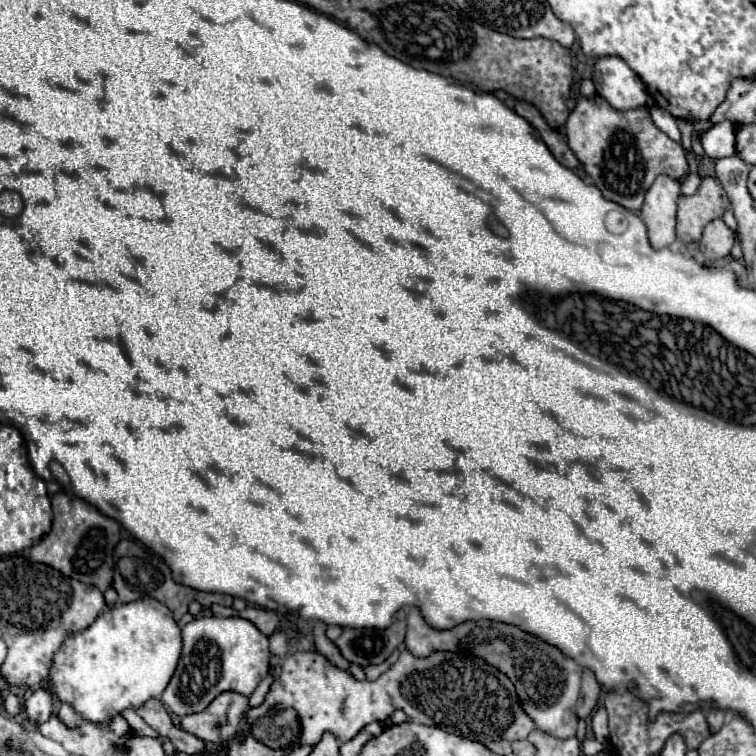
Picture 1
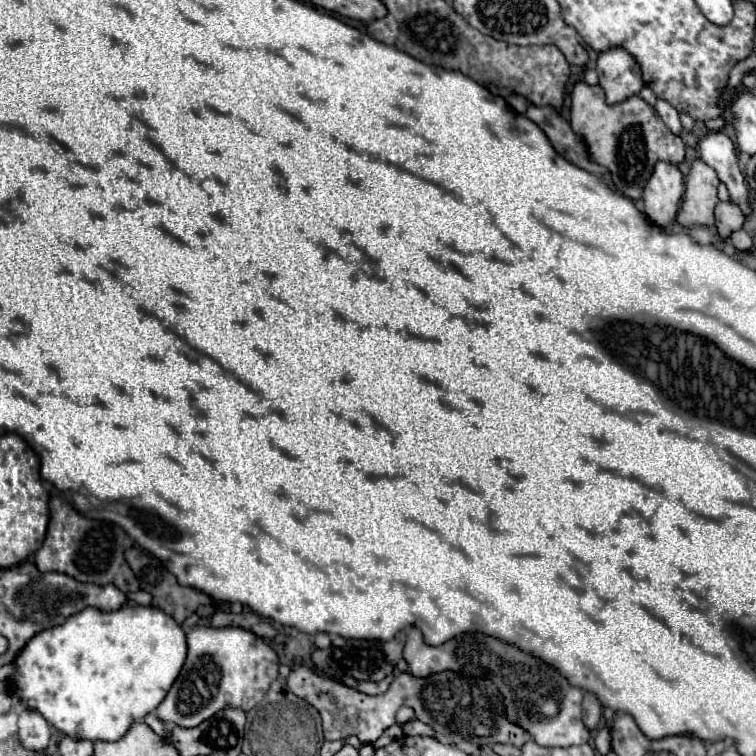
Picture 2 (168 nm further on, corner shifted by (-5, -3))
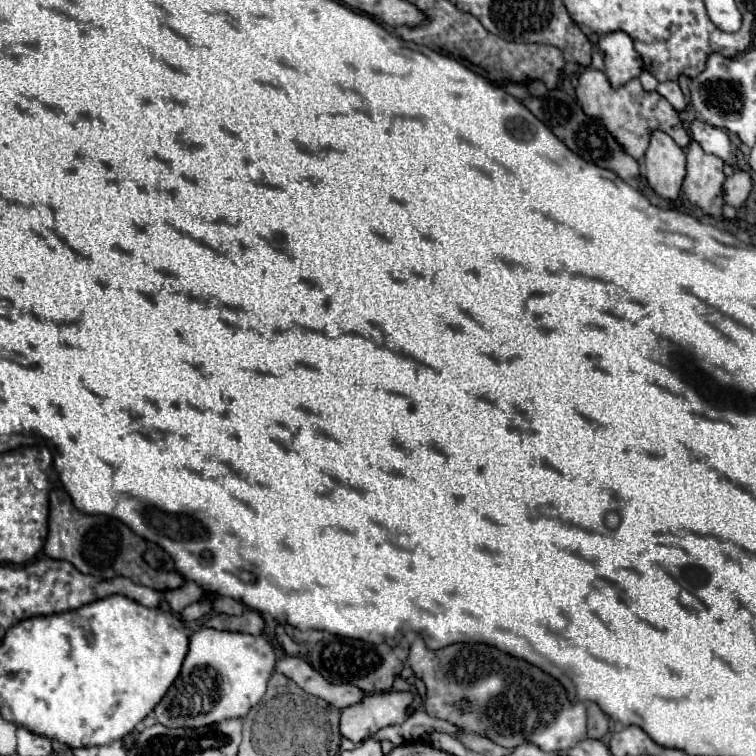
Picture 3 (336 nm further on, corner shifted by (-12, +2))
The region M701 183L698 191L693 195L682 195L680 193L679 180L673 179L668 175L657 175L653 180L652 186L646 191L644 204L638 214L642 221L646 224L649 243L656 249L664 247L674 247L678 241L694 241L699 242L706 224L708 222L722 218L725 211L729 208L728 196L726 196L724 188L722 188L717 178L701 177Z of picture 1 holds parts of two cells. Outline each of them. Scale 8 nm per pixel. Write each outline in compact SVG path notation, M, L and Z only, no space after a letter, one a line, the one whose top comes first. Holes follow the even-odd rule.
M657 175L638 212L646 224L649 243L656 249L671 248L674 241L678 243L676 218L680 185L679 180L672 176Z
M701 177L701 183L698 191L693 195L682 195L677 200L677 218L676 218L676 235L678 241L694 241L694 244L699 242L706 224L708 222L722 218L725 211L729 208L728 196L726 196L724 188L722 188L717 178L714 177Z

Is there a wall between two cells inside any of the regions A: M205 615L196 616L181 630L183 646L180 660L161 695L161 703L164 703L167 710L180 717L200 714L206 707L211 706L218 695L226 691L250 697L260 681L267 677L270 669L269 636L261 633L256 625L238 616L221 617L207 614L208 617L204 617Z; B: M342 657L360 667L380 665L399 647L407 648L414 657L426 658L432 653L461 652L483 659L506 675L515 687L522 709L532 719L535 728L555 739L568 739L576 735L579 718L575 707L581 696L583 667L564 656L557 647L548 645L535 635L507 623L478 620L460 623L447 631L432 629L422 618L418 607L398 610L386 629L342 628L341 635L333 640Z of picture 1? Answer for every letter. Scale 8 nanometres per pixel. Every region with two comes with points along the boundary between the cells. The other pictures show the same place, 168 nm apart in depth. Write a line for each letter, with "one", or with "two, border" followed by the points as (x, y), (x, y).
A: one
B: two, border (406, 609), (406, 630), (403, 644)

